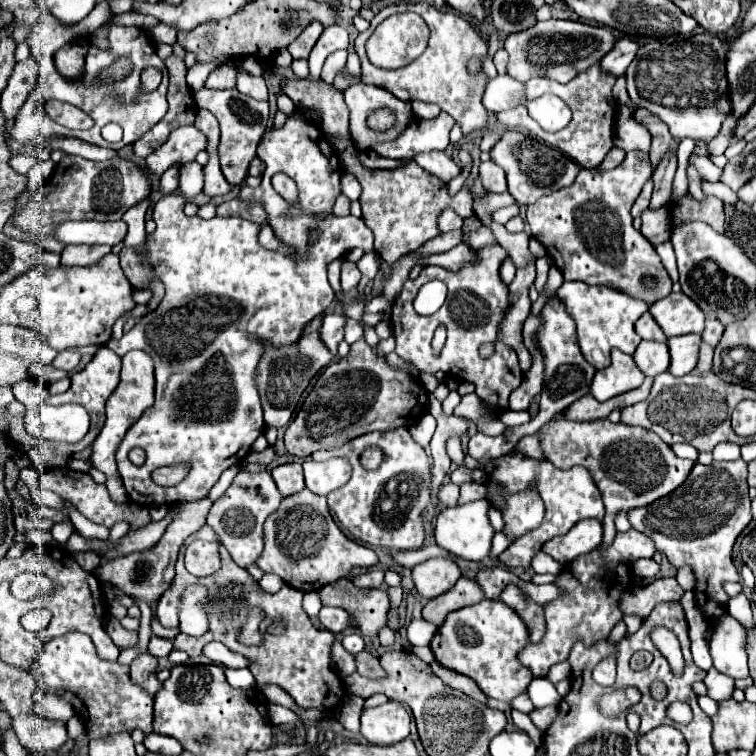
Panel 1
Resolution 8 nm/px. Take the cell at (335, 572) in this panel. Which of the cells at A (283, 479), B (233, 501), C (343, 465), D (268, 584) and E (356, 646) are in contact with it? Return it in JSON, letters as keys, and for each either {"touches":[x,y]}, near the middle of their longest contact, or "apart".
{"A":{"touches":[295,493]},"B":{"touches":[263,530]},"C":{"touches":[314,493]},"D":{"touches":[276,575]},"E":"apart"}

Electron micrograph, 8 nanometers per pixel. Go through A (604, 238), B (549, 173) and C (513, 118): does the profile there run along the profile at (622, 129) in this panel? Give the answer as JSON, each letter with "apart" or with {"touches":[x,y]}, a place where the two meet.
{"A":{"touches":[638,150]},"B":"apart","C":{"touches":[614,126]}}

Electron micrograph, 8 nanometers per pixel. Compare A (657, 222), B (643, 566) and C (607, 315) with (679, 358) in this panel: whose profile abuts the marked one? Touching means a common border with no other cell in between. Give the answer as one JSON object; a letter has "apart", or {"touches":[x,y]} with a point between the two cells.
{"A":"apart","B":"apart","C":"apart"}

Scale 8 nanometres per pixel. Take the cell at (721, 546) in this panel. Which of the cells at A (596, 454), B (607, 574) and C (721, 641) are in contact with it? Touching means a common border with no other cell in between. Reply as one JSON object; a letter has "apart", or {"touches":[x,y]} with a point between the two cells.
{"A":{"touches":[666,494]},"B":{"touches":[645,536]},"C":{"touches":[719,619]}}

